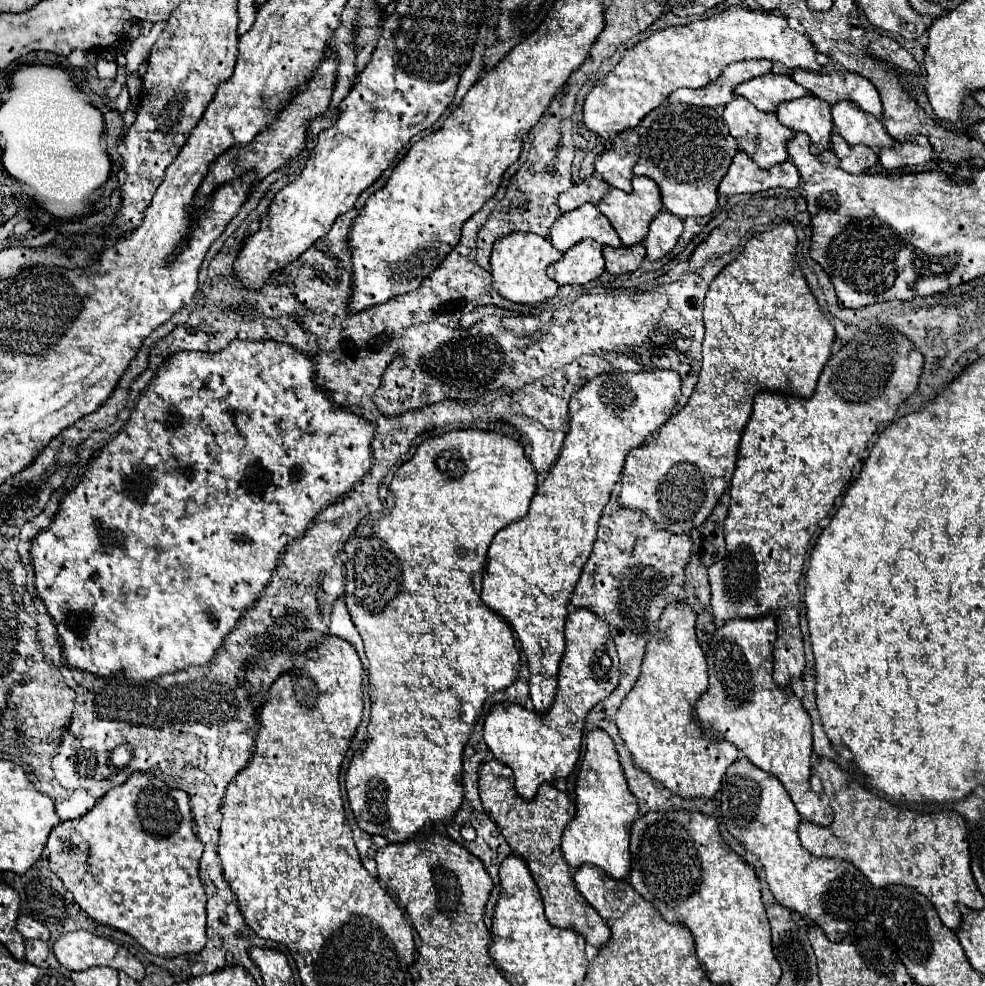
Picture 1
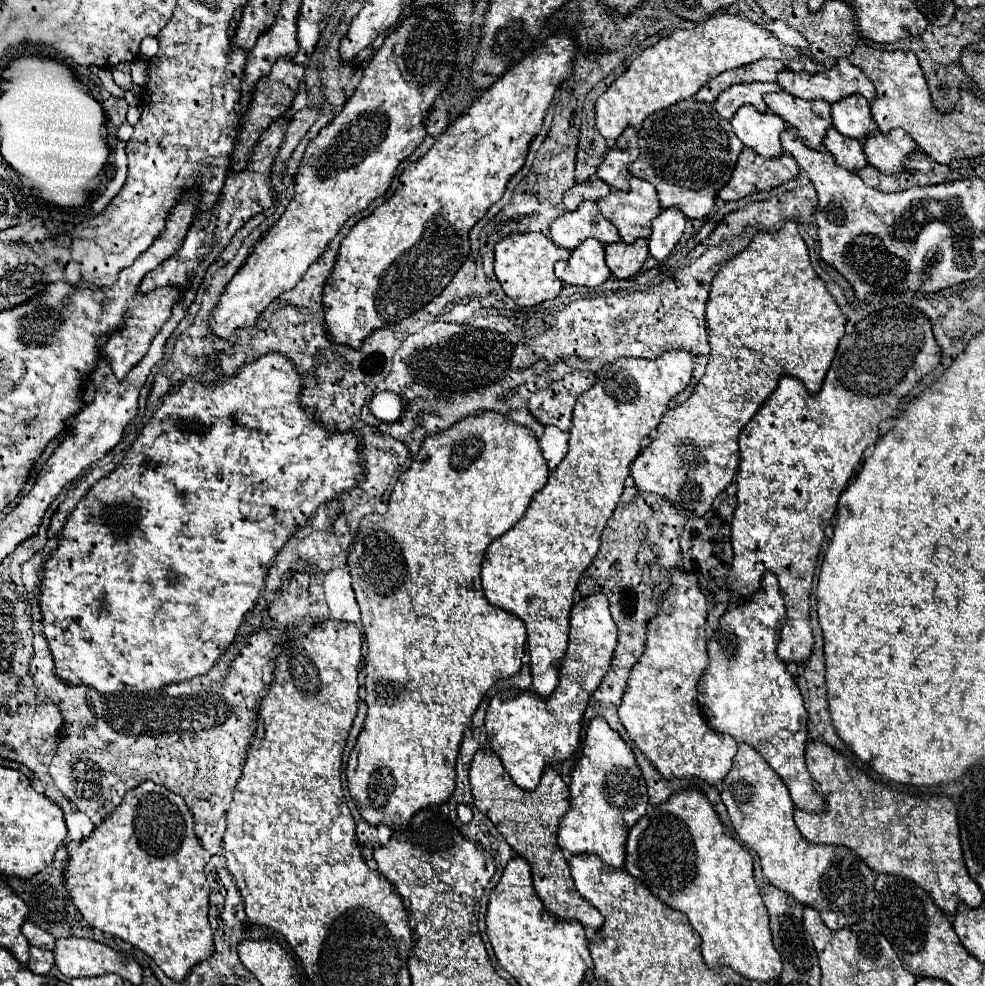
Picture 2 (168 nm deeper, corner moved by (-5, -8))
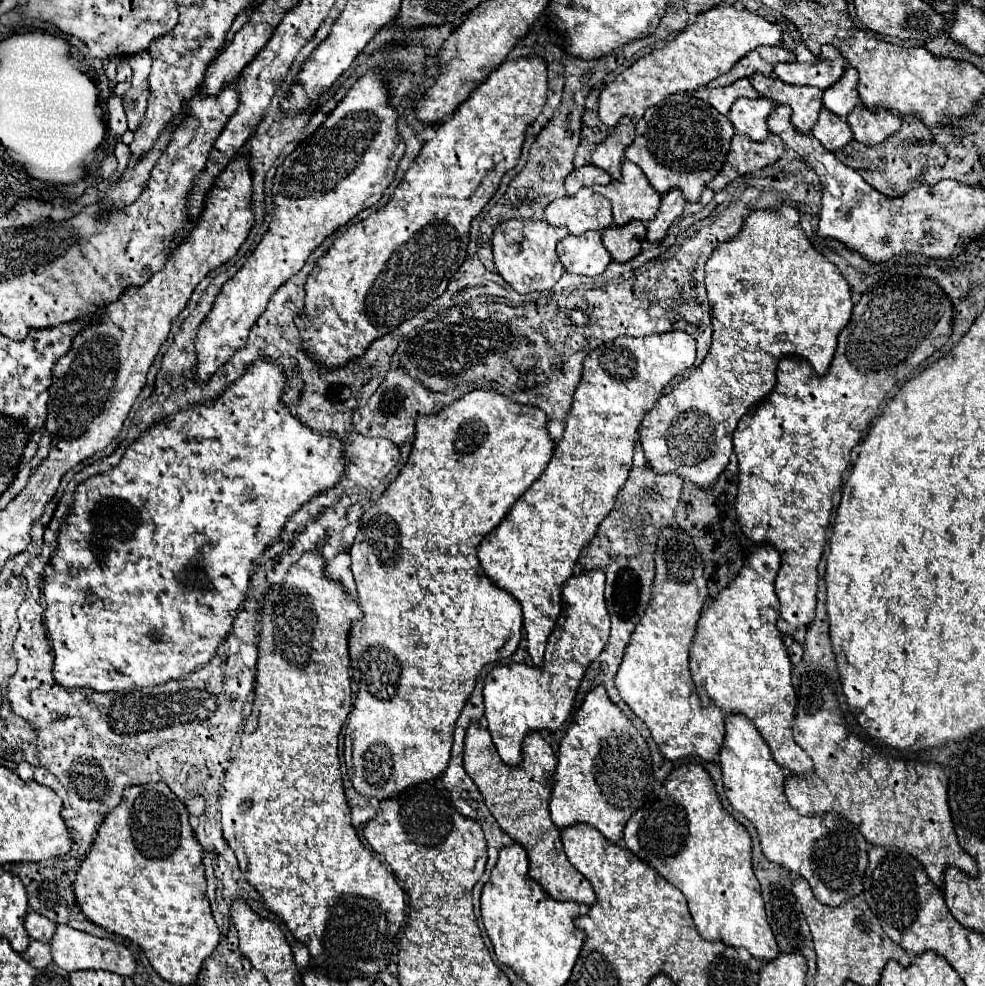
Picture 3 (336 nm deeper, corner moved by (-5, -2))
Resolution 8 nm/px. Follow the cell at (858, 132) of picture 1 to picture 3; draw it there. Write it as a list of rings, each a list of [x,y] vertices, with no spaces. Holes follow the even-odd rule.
[[[847,66],[843,78],[823,92],[823,106],[829,112],[837,114],[841,120],[845,120],[851,114],[851,110],[861,102],[857,94],[857,82],[859,72],[853,66]]]

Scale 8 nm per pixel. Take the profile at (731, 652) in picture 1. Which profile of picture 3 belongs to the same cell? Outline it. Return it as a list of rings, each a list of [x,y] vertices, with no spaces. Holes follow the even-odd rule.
[[[759,546],[759,548],[753,548],[753,550],[749,552],[747,562],[743,564],[743,572],[739,572],[739,576],[735,578],[735,582],[733,582],[731,586],[727,586],[715,600],[711,600],[711,602],[709,602],[709,608],[705,608],[705,610],[701,612],[701,618],[699,618],[699,624],[697,624],[697,634],[695,634],[693,646],[691,646],[691,664],[689,664],[689,666],[691,666],[693,682],[695,682],[695,686],[697,686],[697,694],[701,696],[701,700],[703,700],[705,704],[707,704],[707,702],[709,702],[709,704],[715,704],[715,706],[719,706],[725,714],[743,714],[745,718],[749,718],[749,720],[755,724],[755,728],[759,730],[759,734],[763,736],[763,740],[767,742],[773,760],[775,760],[787,774],[791,774],[791,776],[801,776],[801,772],[805,772],[805,770],[811,768],[811,758],[795,744],[795,740],[793,740],[793,730],[791,730],[793,718],[795,718],[795,708],[797,708],[797,694],[795,694],[795,688],[793,688],[793,684],[791,684],[791,660],[789,660],[789,654],[787,654],[787,650],[785,650],[785,646],[783,646],[783,638],[781,638],[781,634],[779,634],[777,628],[775,628],[777,616],[779,616],[779,598],[777,598],[777,594],[775,594],[775,574],[777,574],[777,572],[779,572],[779,552],[777,552],[773,546]]]

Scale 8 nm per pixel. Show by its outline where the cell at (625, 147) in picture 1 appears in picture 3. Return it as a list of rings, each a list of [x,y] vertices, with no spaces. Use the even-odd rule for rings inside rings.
[[[621,118],[593,154],[593,164],[605,170],[613,180],[621,178],[621,164],[625,160],[625,148],[633,144],[635,124],[631,118]]]

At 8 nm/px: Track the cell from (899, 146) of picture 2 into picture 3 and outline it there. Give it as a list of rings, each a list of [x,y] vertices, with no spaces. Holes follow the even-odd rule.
[[[857,106],[847,116],[847,124],[851,126],[857,142],[873,146],[893,136],[901,128],[901,118],[895,114],[871,114],[865,106]]]

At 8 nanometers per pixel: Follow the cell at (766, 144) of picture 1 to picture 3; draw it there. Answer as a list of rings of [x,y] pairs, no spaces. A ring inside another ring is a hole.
[[[737,98],[731,106],[729,120],[739,134],[747,134],[755,142],[765,142],[769,138],[767,116],[773,112],[775,102],[769,98]]]

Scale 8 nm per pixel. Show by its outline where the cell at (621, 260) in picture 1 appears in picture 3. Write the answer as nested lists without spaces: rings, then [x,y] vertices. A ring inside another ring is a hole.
[[[635,220],[627,226],[607,228],[603,232],[603,244],[615,262],[629,262],[641,252],[641,242],[645,240],[645,226],[643,222]]]

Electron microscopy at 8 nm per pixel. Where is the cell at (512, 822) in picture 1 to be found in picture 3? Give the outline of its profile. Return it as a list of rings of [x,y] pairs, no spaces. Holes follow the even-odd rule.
[[[471,724],[465,736],[465,756],[463,766],[479,792],[485,798],[487,808],[517,844],[527,850],[529,856],[529,876],[543,886],[543,890],[555,900],[573,900],[577,904],[591,906],[595,902],[595,892],[589,880],[579,874],[567,860],[559,836],[559,828],[549,818],[549,800],[551,800],[551,778],[557,768],[557,756],[551,746],[539,732],[531,732],[523,742],[523,764],[507,766],[491,742],[487,728],[481,724]]]

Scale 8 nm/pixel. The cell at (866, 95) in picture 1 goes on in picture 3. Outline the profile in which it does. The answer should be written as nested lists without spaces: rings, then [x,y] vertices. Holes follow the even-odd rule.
[[[823,46],[815,62],[791,62],[775,66],[777,78],[793,86],[815,86],[819,90],[831,88],[845,72],[847,60],[835,46]]]

